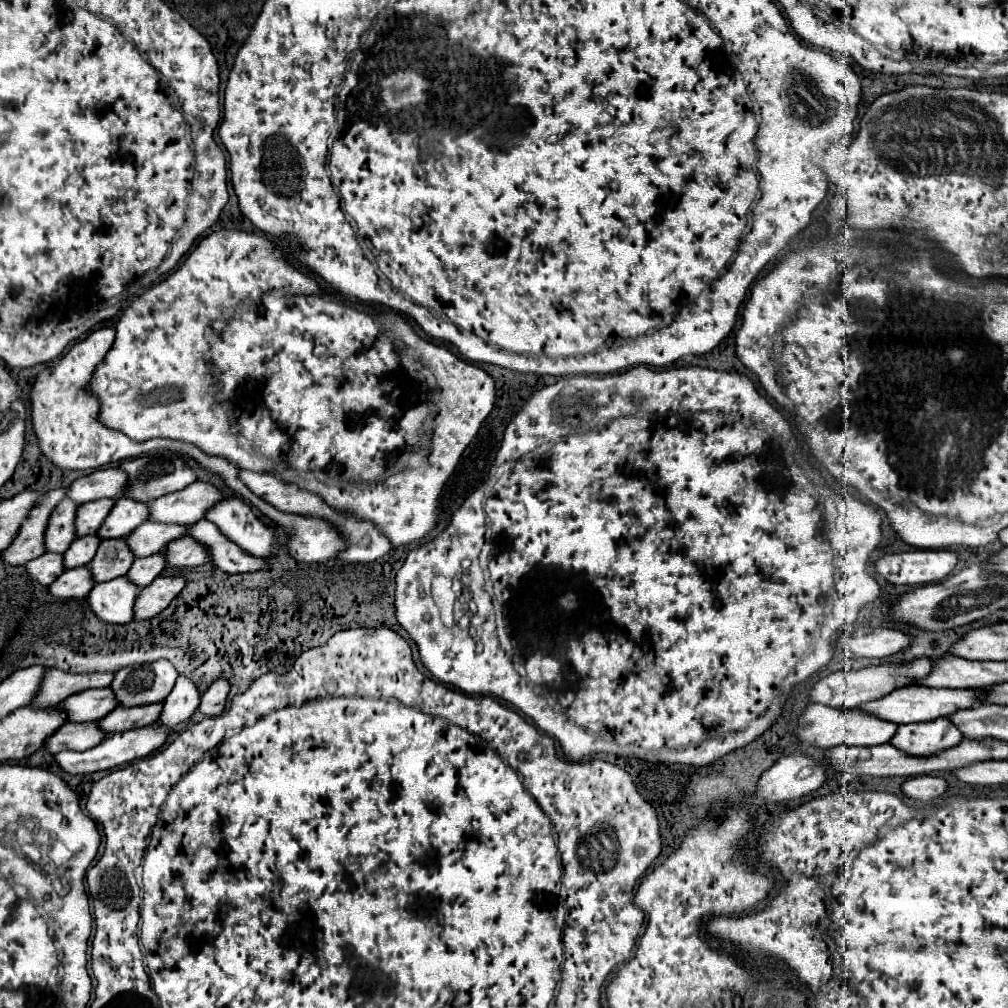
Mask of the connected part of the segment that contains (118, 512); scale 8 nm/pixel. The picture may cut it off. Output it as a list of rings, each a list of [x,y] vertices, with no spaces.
[[[120,498],[116,500],[116,506],[104,520],[104,524],[98,530],[98,536],[102,540],[106,538],[126,538],[136,526],[144,524],[148,520],[148,504],[136,502],[132,498]]]

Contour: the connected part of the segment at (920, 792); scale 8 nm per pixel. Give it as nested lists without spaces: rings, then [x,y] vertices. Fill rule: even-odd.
[[[914,776],[902,784],[902,794],[914,800],[934,800],[948,788],[948,782],[940,776]]]

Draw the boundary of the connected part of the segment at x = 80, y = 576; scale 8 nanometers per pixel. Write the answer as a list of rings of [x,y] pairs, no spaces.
[[[78,566],[72,570],[66,570],[56,582],[52,582],[48,586],[50,594],[56,598],[86,598],[88,590],[92,590],[94,586],[94,578],[92,572],[88,570],[88,566]]]

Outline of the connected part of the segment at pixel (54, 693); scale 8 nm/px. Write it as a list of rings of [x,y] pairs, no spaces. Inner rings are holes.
[[[50,668],[44,676],[40,694],[32,700],[32,706],[56,706],[64,698],[88,690],[88,688],[104,688],[112,682],[112,672],[96,672],[96,674],[68,674],[56,668]]]

